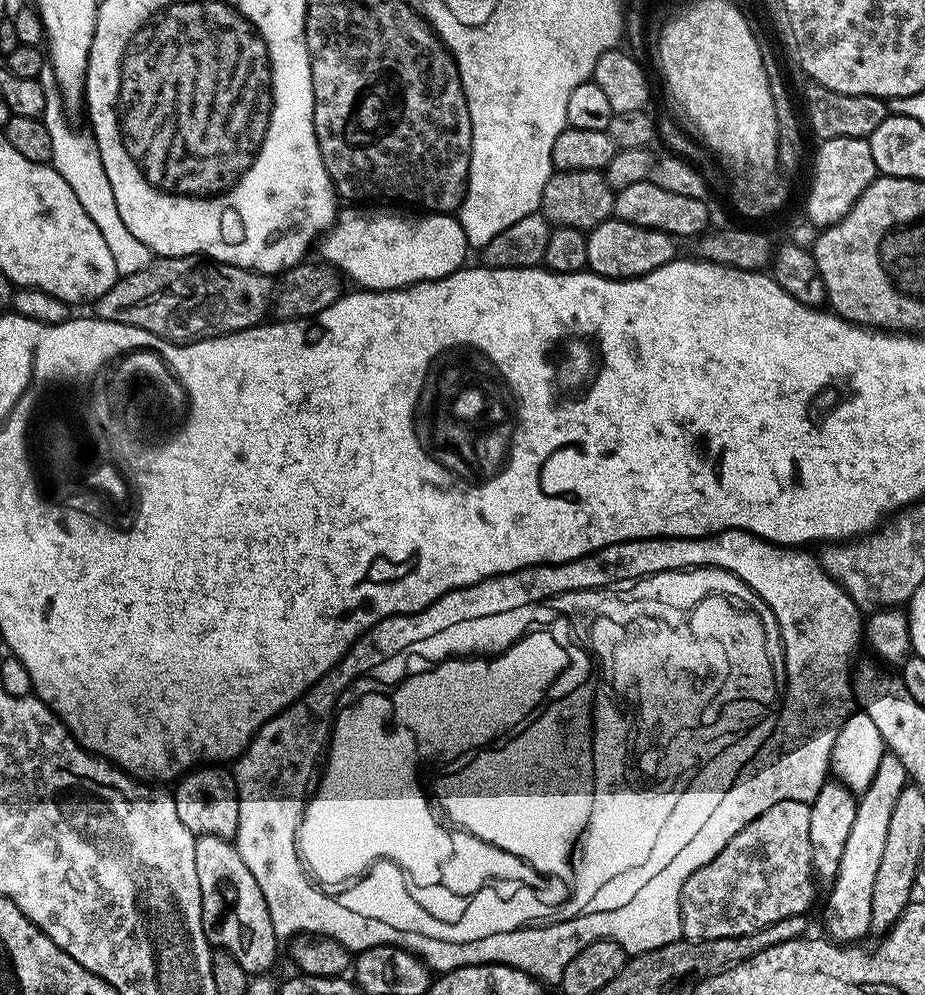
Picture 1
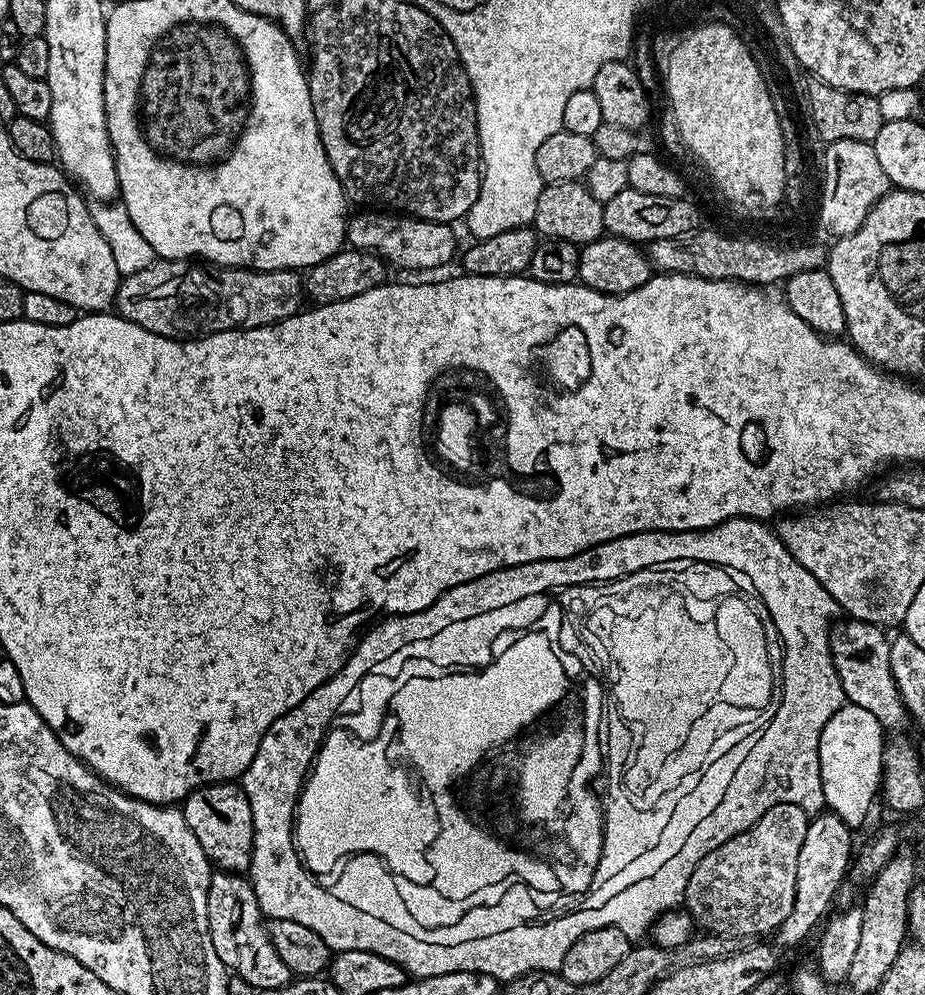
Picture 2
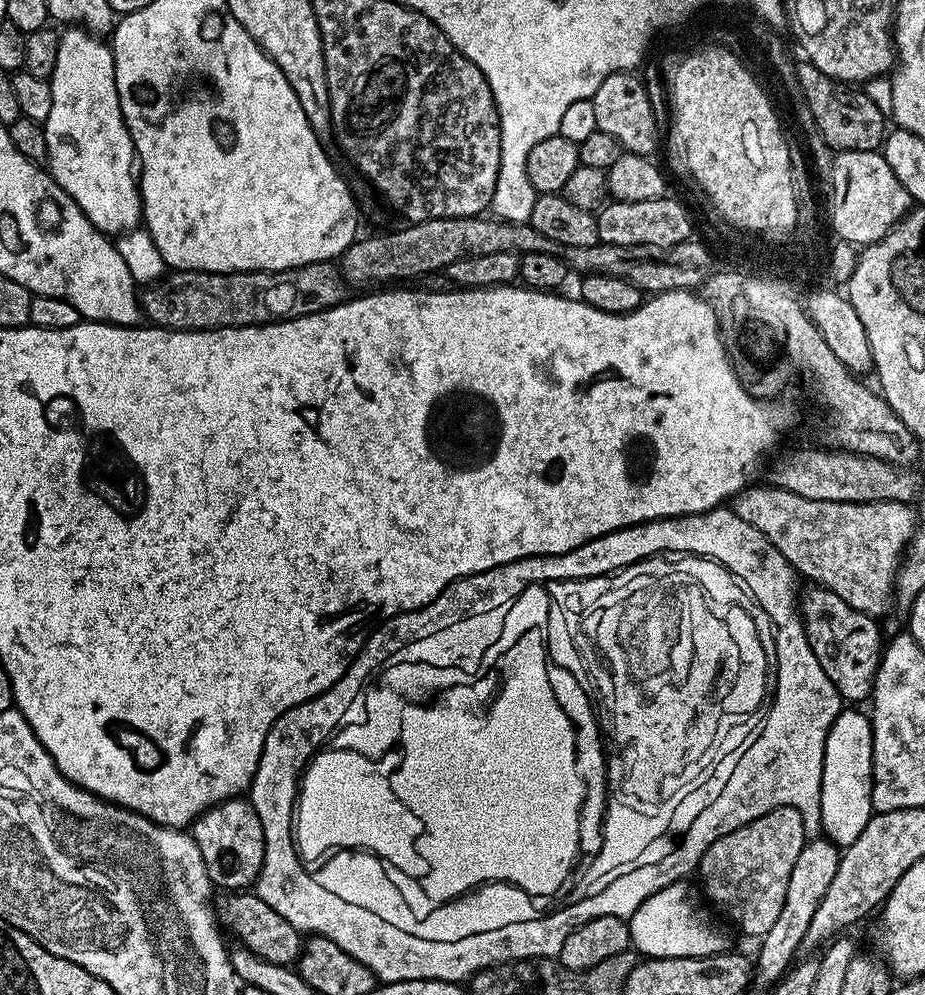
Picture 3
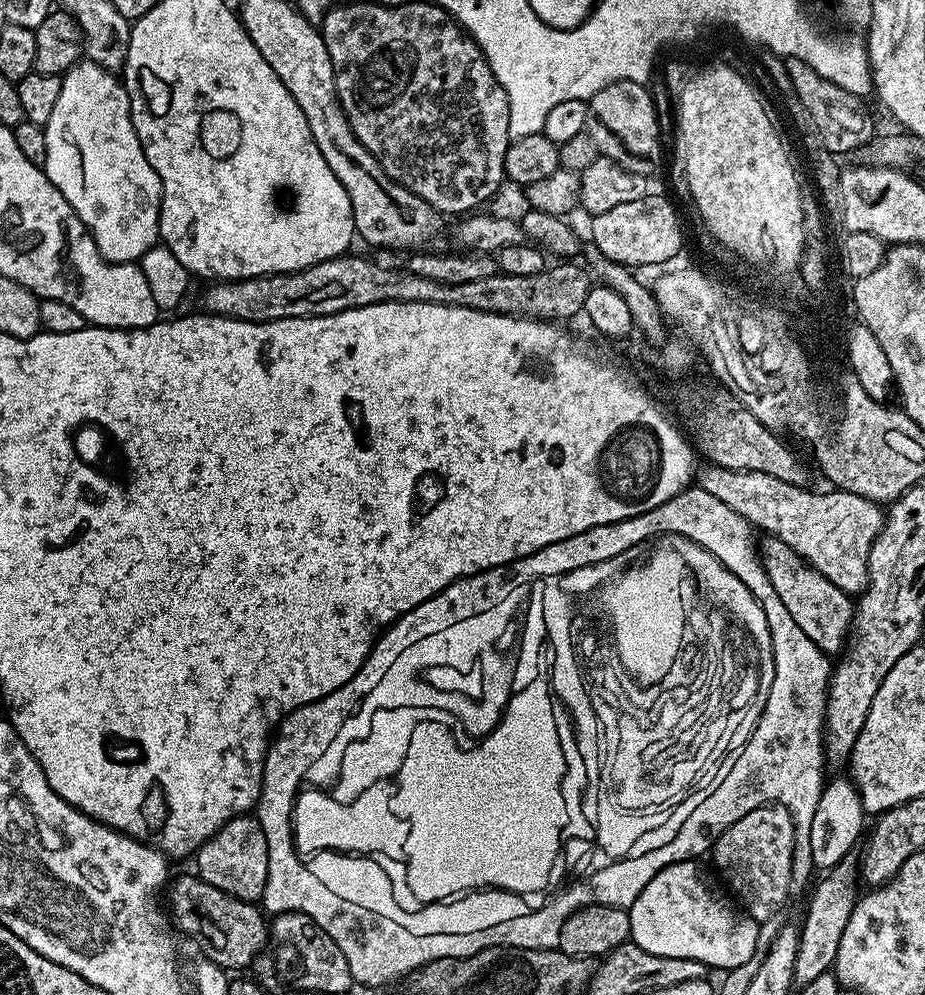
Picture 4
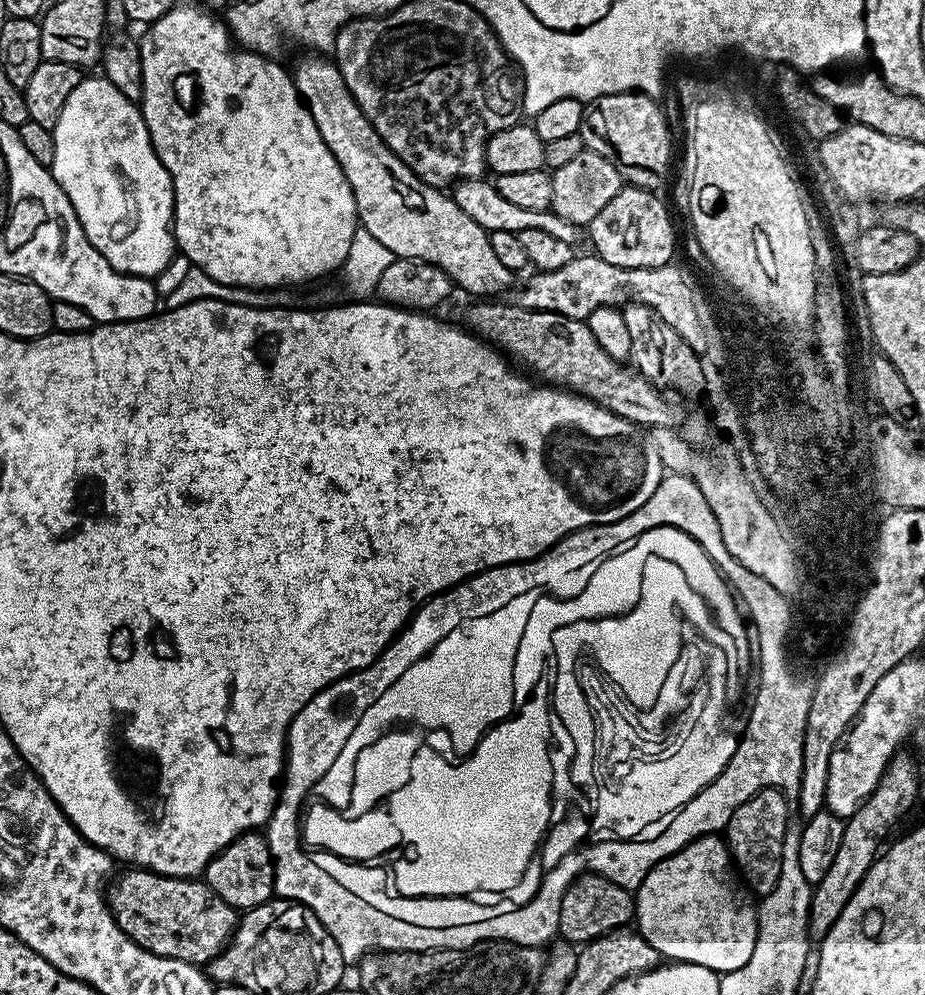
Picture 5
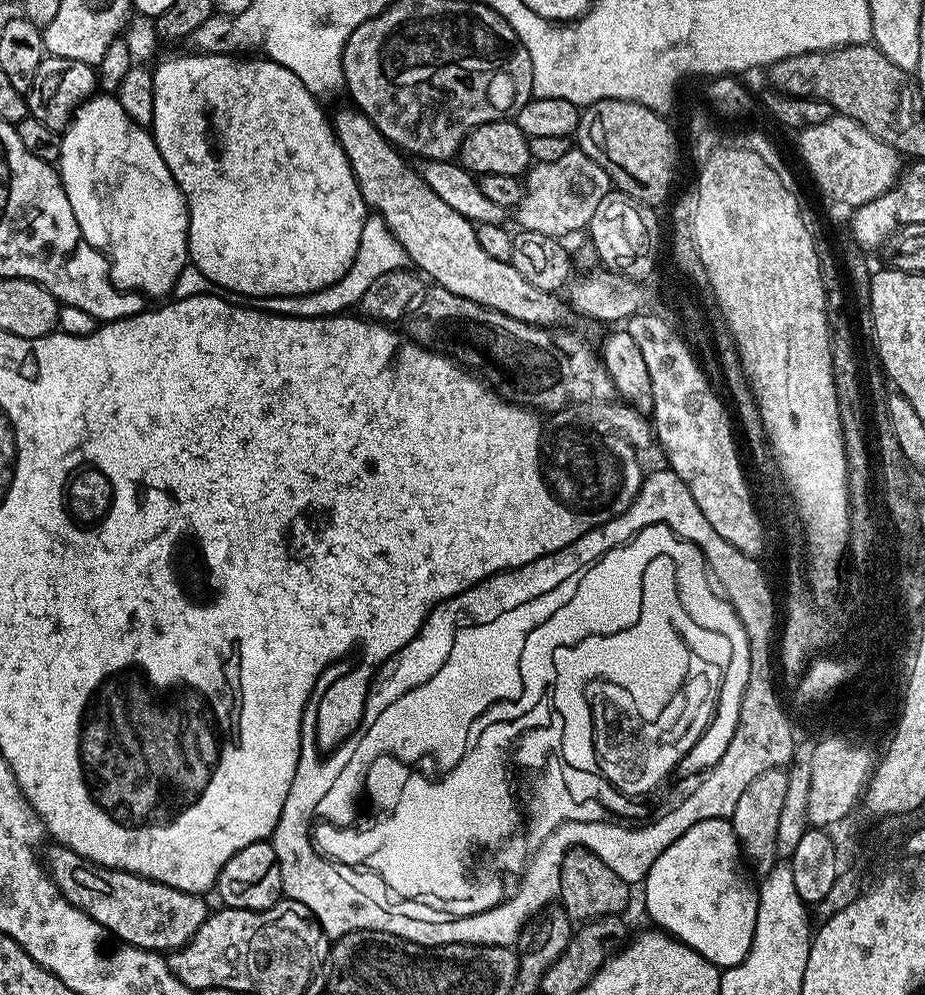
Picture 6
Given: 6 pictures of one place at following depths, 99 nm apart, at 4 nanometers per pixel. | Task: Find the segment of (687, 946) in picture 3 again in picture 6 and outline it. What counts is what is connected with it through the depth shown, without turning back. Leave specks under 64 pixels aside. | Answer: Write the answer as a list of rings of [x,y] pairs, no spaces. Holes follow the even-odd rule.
[[[706,818],[702,822],[694,822],[694,826],[690,826],[682,838],[670,842],[670,846],[662,850],[654,866],[650,866],[647,878],[642,881],[644,908],[659,931],[681,940],[721,970],[736,967],[751,948],[758,913],[757,885],[748,877],[747,871],[749,869],[742,859],[740,843],[732,829],[731,819]]]

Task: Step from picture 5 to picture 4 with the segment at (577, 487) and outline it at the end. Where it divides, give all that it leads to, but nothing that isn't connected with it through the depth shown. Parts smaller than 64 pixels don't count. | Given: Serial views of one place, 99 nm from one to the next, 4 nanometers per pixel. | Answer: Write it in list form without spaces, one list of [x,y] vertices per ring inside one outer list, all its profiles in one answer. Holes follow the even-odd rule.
[[[628,420],[628,424],[620,424],[620,428],[615,428],[612,436],[600,444],[600,452],[596,452],[596,480],[600,480],[604,496],[616,500],[616,504],[630,506],[630,517],[649,507],[656,484],[663,478],[664,440],[660,440],[656,424],[648,424],[648,420]]]

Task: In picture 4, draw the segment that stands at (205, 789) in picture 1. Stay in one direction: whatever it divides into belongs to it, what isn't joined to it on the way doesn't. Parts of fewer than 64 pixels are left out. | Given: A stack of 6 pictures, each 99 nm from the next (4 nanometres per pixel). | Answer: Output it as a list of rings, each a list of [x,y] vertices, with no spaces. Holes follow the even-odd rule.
[[[255,815],[233,816],[226,821],[202,847],[196,849],[195,860],[195,871],[200,879],[210,882],[210,886],[218,886],[218,890],[243,900],[256,902],[263,897],[268,877],[268,843]]]

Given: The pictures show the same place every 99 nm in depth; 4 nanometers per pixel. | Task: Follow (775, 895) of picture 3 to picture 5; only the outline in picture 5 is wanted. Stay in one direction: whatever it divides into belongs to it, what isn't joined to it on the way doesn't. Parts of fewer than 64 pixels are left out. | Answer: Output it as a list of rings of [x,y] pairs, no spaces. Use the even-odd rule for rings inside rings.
[[[764,788],[742,802],[742,806],[738,806],[728,820],[726,843],[732,853],[733,865],[738,869],[743,883],[760,898],[774,890],[781,873],[783,839],[790,827],[788,800],[789,797],[777,788]]]

